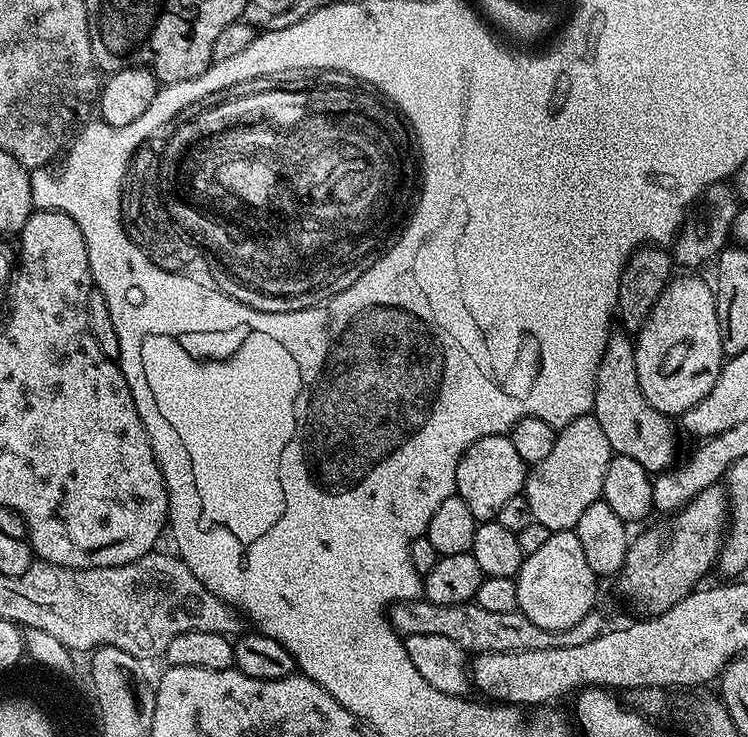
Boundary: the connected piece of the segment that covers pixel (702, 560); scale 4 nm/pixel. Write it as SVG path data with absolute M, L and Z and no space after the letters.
M723 483L711 484L706 490L699 492L694 499L678 511L660 518L657 524L649 523L645 532L640 532L631 537L626 562L619 571L620 592L637 608L637 613L647 614L649 617L662 614L670 610L682 598L686 598L701 587L704 575L713 571L714 565L720 558L720 547L724 544L726 535L726 521L730 516L728 493Z

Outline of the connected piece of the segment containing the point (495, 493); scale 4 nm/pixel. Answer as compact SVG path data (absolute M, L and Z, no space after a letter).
M511 435L487 436L474 442L458 462L455 495L466 502L470 514L478 522L496 519L496 515L510 502L510 498L521 495L524 480L528 476L529 465L522 462L518 450L514 450Z

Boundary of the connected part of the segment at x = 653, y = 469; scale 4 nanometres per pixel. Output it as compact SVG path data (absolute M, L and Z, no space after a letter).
M624 330L613 331L608 339L608 349L604 352L604 361L600 363L596 379L591 415L596 417L598 426L602 426L613 453L634 458L634 462L638 462L638 466L645 468L649 474L666 472L677 463L677 425L646 402L642 386L638 386L636 345L633 337Z

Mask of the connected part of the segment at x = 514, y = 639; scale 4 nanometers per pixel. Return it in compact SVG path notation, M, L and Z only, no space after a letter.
M426 599L403 600L394 604L386 613L394 631L401 637L414 634L438 634L442 638L450 638L450 642L458 642L465 652L477 654L482 652L517 652L518 650L554 650L562 646L582 646L586 642L594 642L606 630L604 616L599 610L593 610L582 618L570 630L542 630L542 626L534 626L530 618L526 618L519 610L510 614L497 614L495 610L482 610L474 602L458 606L438 606Z

